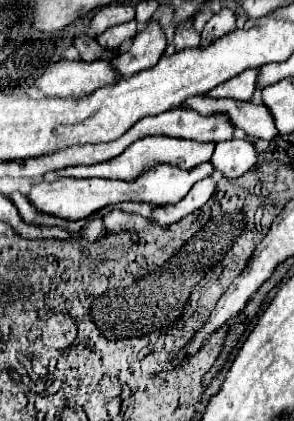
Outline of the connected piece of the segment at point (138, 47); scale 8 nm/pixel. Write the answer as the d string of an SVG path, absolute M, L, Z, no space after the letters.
M151 20L141 32L137 32L131 48L119 54L119 58L115 58L111 64L123 78L129 78L141 70L155 66L163 56L165 46L167 46L165 32L161 30L157 20Z

